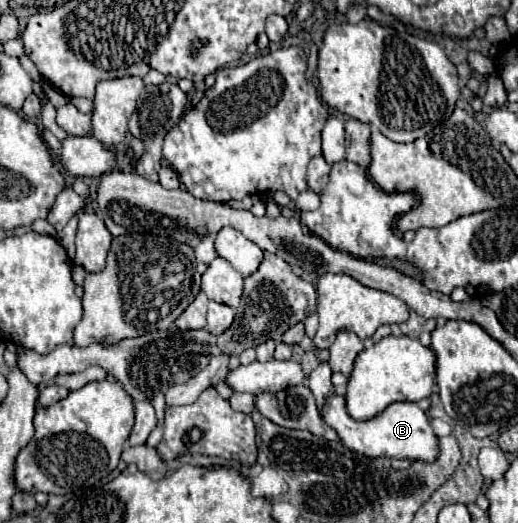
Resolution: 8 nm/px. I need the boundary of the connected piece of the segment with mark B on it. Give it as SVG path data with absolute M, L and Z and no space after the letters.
M335 391L329 395L323 411L323 423L337 431L341 443L351 451L365 455L365 457L397 457L397 459L421 459L421 461L435 461L439 455L437 437L433 427L429 425L429 417L417 403L391 403L379 415L367 421L355 421L345 407L345 393Z

